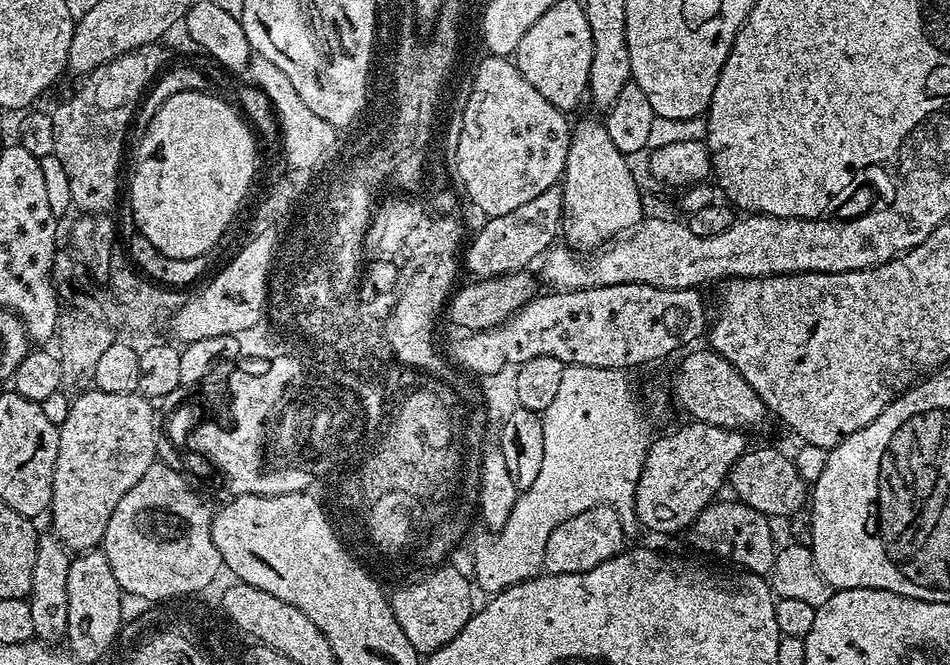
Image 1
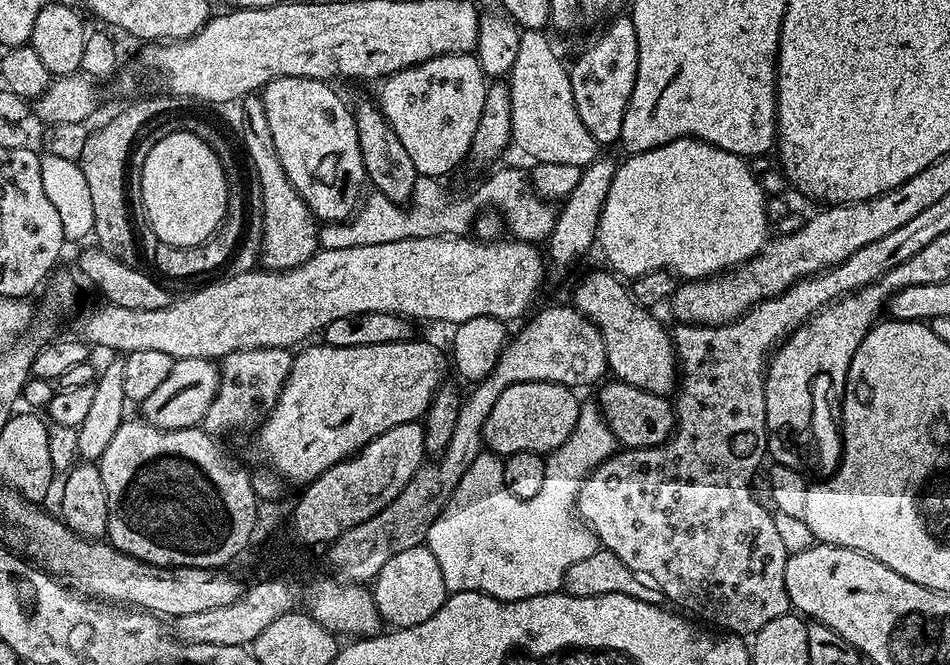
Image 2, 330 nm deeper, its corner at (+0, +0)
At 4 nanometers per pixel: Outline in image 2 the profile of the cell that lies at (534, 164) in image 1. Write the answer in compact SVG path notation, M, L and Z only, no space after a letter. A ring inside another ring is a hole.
M475 55L439 56L416 64L412 68L395 72L380 86L380 113L384 115L394 134L398 134L398 142L402 142L406 154L410 154L410 162L414 162L419 175L444 178L447 172L452 172L460 163L465 163L471 149L472 132L482 117L483 100L488 90L483 68Z

